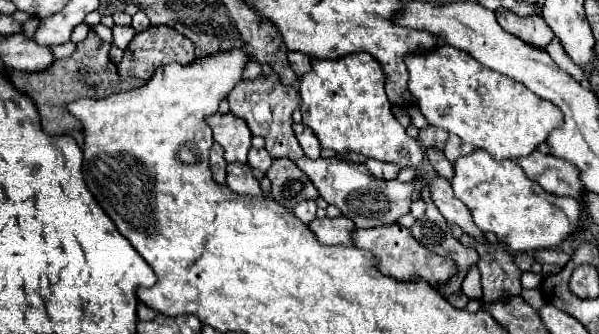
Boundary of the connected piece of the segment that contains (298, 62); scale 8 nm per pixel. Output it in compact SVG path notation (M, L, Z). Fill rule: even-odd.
M290 51L290 53L288 53L288 61L290 61L292 71L294 71L298 77L302 77L304 73L308 73L308 71L310 71L310 57L308 57L308 55L304 55L304 53Z

